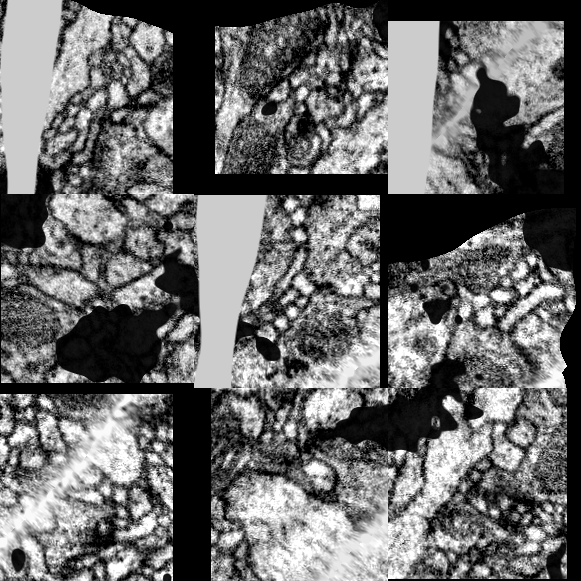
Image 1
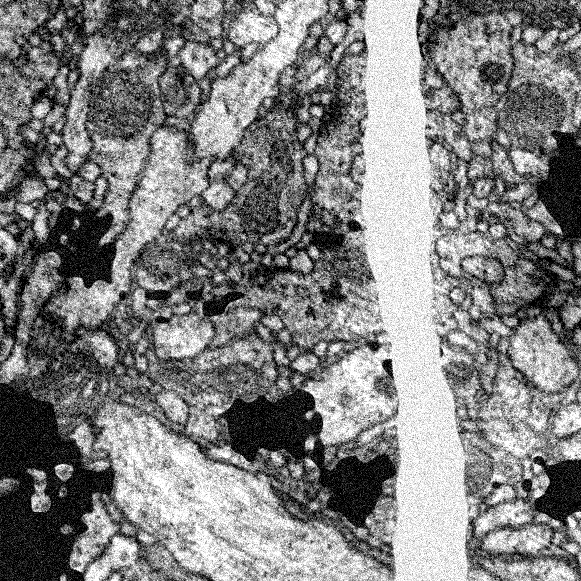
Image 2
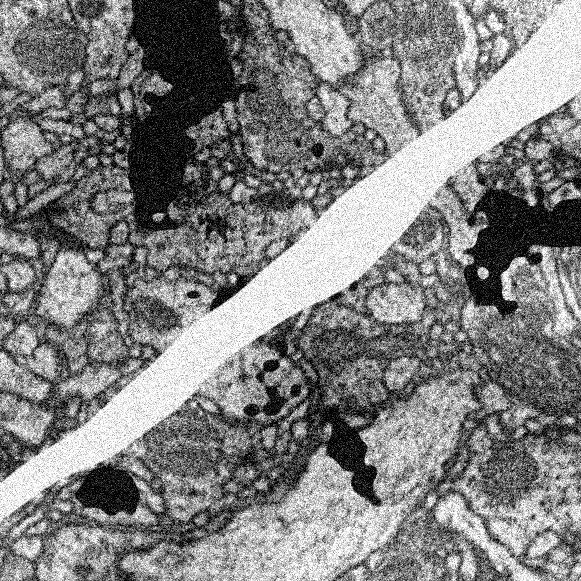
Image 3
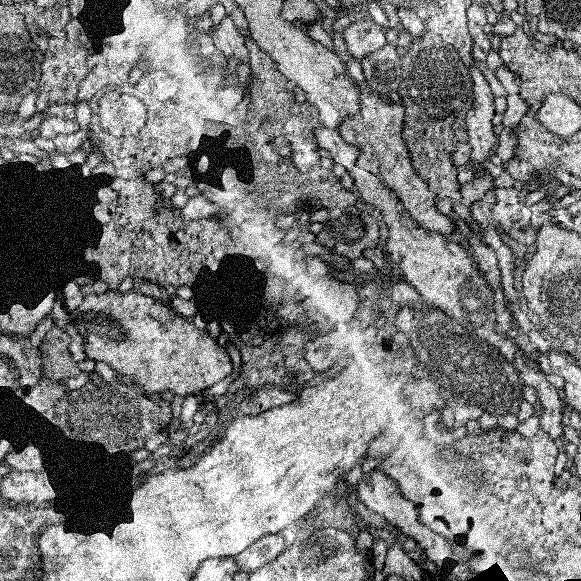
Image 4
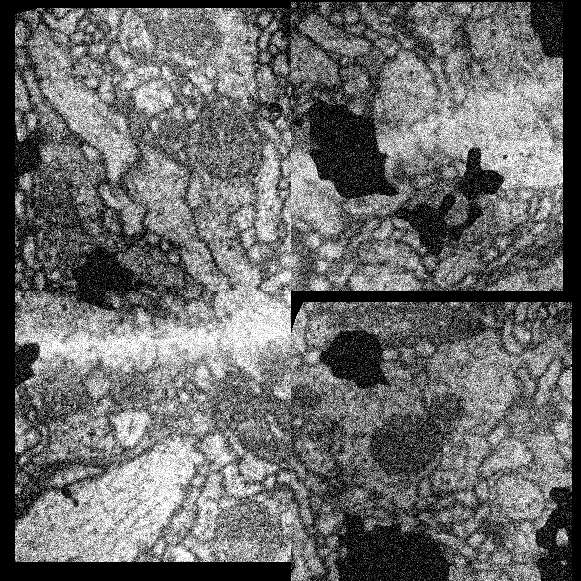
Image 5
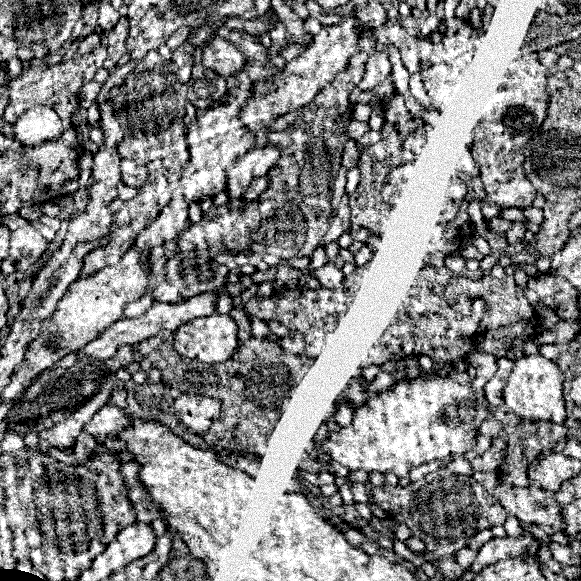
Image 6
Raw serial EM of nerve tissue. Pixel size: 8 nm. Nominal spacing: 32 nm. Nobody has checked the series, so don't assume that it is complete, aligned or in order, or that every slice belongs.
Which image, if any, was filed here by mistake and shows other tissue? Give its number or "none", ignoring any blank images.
none

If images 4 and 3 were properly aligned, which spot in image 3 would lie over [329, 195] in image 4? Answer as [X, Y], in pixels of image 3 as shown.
[358, 155]

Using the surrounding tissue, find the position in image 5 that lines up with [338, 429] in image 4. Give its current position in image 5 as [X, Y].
[144, 505]

